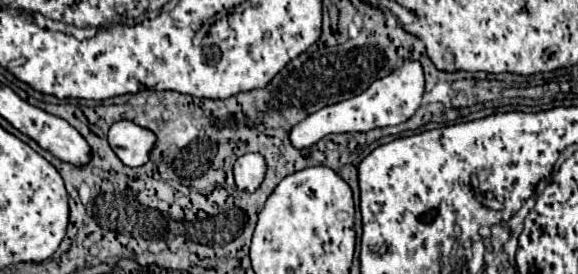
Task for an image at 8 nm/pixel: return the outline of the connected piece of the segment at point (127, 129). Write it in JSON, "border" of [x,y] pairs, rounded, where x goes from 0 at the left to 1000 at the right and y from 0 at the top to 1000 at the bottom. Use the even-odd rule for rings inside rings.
{"border":[[[209,438],[199,445],[189,474],[189,533],[216,606],[240,613],[258,584],[258,547],[265,540],[265,482],[223,438]]]}

